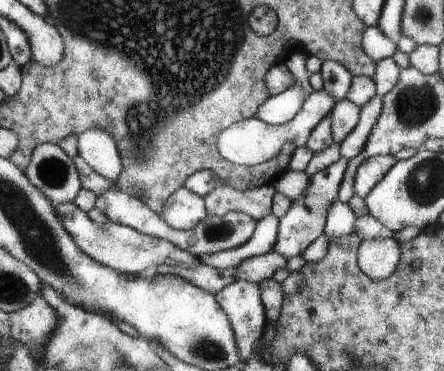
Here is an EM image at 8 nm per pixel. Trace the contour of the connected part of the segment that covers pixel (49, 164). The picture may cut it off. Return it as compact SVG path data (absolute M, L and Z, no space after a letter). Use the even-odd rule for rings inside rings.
M36 145L23 173L28 183L40 189L53 205L73 201L81 188L72 158L59 145Z

